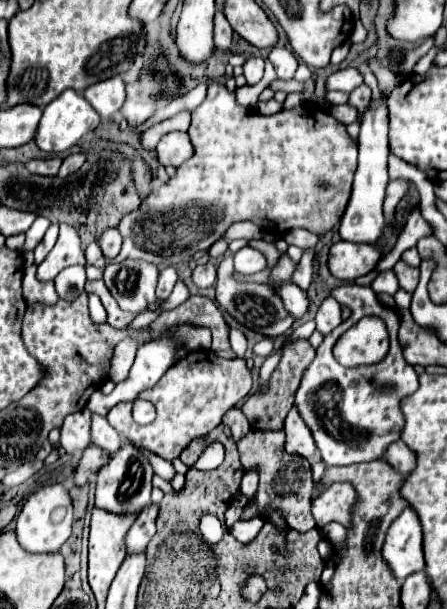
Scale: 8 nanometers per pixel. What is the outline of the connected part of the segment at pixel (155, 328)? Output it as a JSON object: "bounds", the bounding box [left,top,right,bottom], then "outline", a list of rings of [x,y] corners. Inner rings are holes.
{"bounds":[148,295,236,359],"outline":[[[196,295],[196,297],[190,297],[188,301],[184,301],[182,305],[178,305],[176,309],[162,313],[149,325],[150,339],[148,342],[164,335],[170,325],[178,325],[178,323],[194,323],[194,325],[209,328],[212,332],[211,350],[222,359],[236,357],[230,347],[230,339],[228,339],[230,329],[222,317],[218,305],[212,299]]]}

